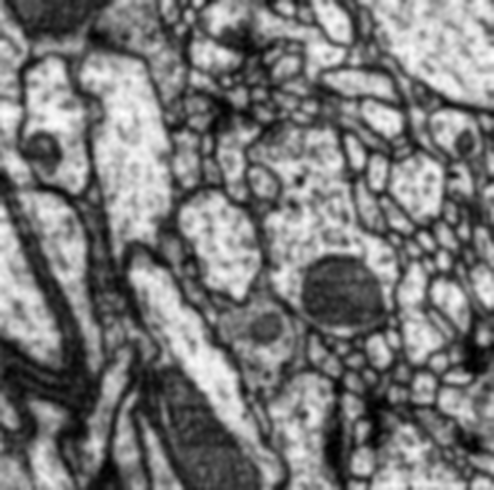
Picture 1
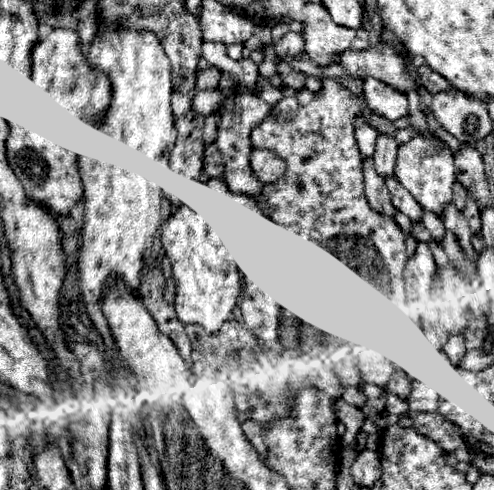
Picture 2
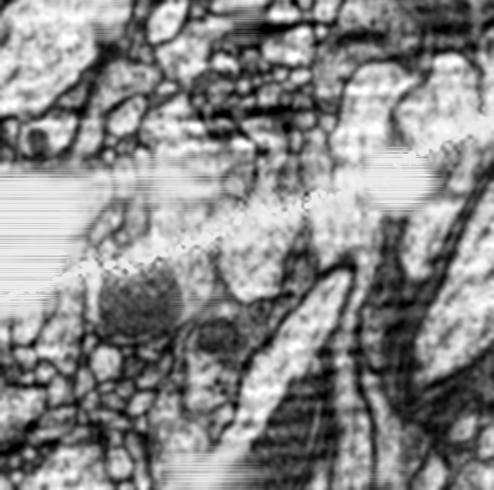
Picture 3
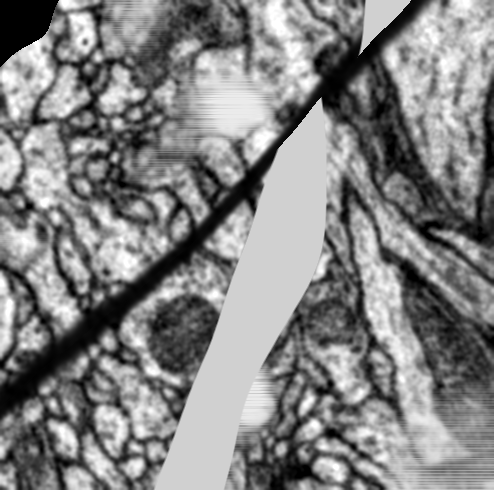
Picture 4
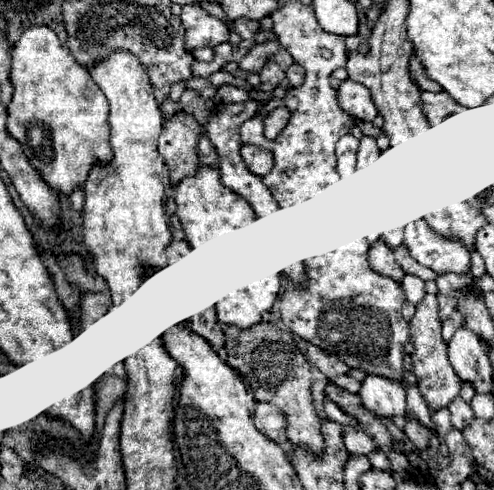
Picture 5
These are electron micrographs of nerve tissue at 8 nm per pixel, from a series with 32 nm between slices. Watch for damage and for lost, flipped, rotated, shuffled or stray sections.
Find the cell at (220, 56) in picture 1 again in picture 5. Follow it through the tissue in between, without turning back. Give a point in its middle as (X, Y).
(203, 30)

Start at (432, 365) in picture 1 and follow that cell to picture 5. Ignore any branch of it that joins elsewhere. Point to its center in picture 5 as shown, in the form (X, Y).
(462, 414)

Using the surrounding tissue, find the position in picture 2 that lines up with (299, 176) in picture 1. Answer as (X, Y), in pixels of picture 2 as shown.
(305, 155)

